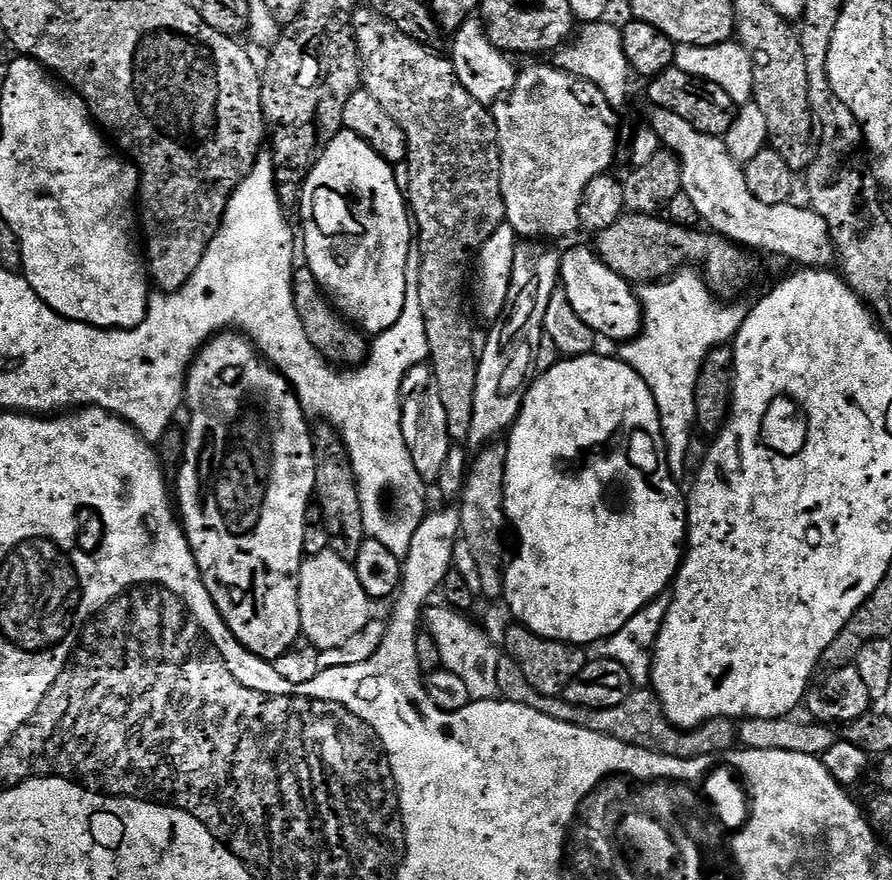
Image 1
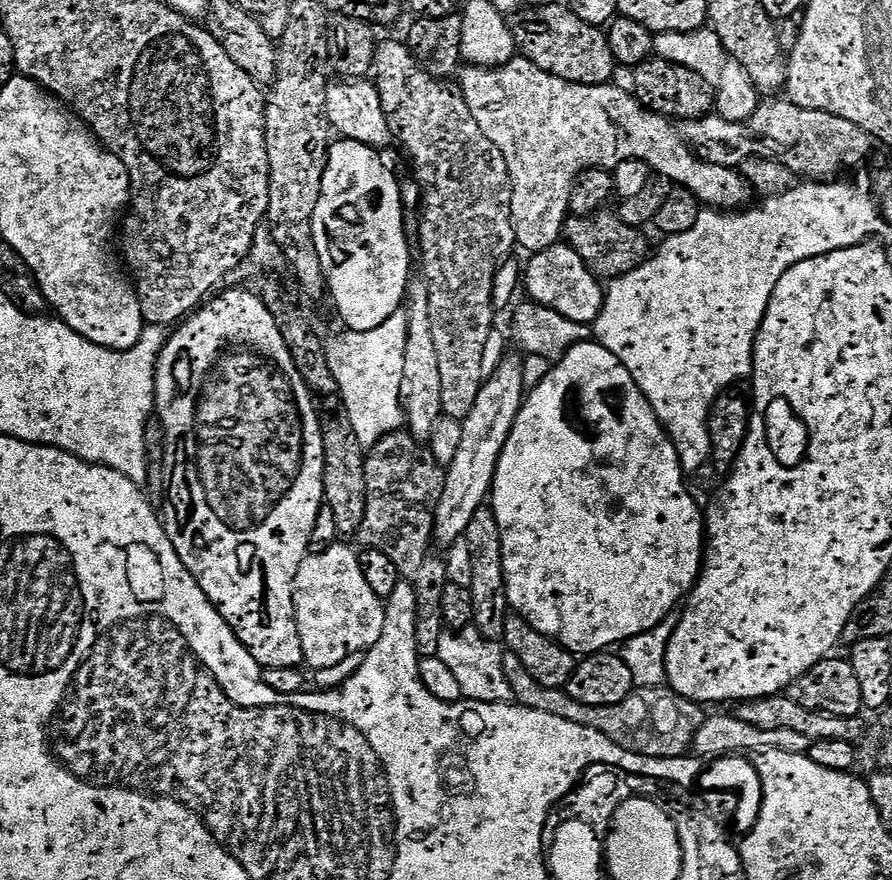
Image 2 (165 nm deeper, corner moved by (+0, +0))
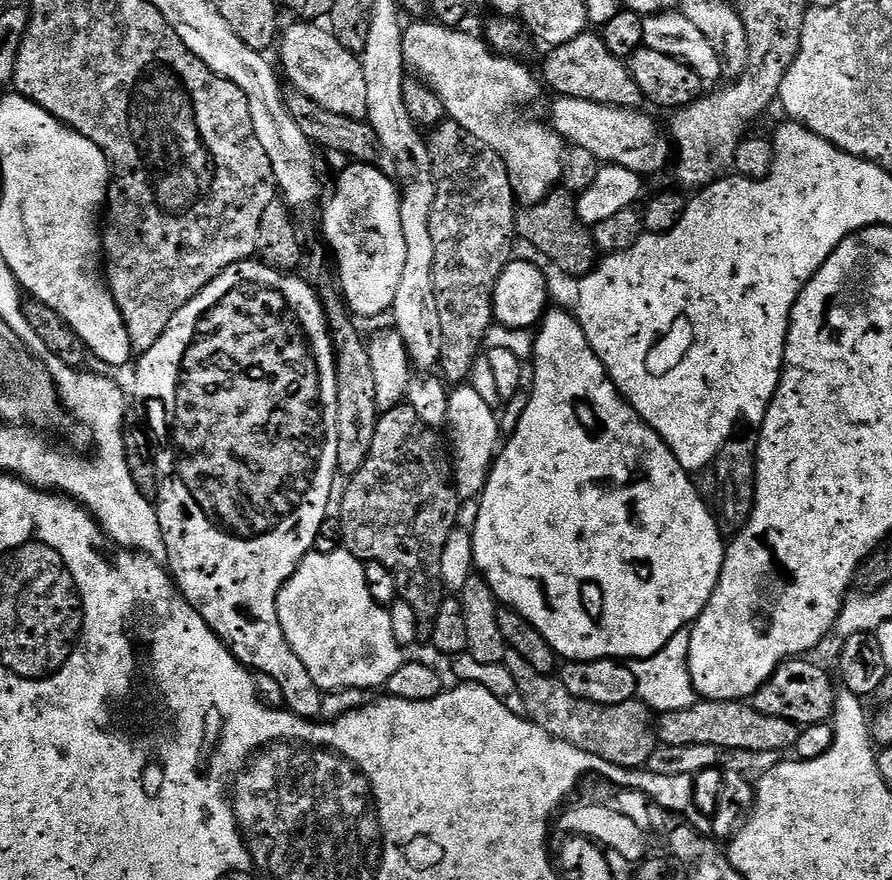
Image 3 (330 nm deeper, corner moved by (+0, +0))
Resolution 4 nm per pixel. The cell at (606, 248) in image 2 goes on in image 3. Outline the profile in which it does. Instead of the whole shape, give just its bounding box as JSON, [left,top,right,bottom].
[516,190,598,278]

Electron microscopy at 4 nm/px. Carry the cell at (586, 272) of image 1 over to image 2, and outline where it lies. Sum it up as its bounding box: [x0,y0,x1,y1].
[522,242,605,325]

